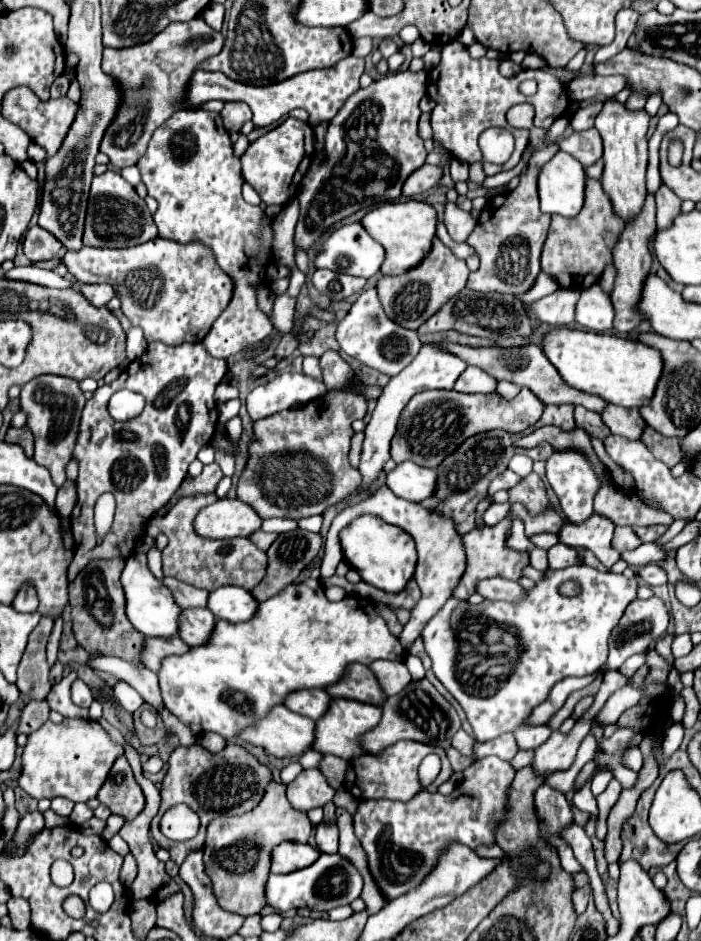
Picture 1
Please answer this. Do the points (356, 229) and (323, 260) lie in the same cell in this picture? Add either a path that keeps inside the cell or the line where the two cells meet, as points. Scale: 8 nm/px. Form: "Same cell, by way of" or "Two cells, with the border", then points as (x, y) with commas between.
Same cell, by way of (341, 245)

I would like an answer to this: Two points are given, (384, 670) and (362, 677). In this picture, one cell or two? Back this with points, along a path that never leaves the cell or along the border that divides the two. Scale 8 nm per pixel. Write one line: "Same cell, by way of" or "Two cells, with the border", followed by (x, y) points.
Two cells, with the border (369, 666), (369, 668), (372, 670), (373, 676), (376, 676), (378, 685), (380, 685), (380, 689), (384, 692), (386, 698)

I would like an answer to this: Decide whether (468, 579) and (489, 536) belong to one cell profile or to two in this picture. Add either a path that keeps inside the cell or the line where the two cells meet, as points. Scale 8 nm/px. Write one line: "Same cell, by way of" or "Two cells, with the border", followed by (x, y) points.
Same cell, by way of (480, 557)

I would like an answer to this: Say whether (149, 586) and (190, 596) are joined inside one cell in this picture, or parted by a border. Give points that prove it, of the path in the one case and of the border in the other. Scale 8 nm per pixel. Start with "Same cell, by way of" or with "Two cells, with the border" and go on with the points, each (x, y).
Two cells, with the border (161, 581), (172, 592), (174, 601), (176, 601), (176, 605), (178, 607), (181, 607), (183, 610)

